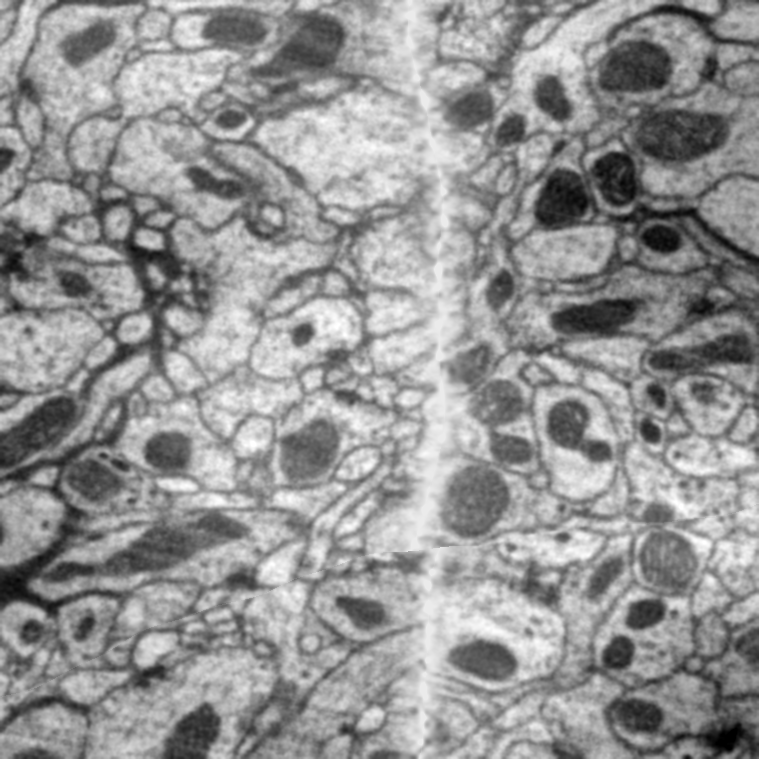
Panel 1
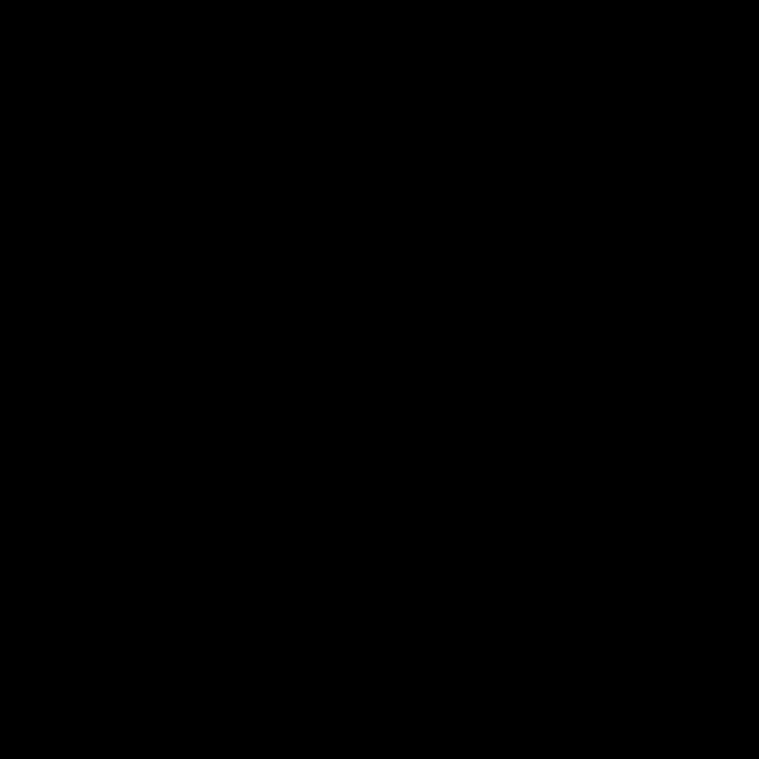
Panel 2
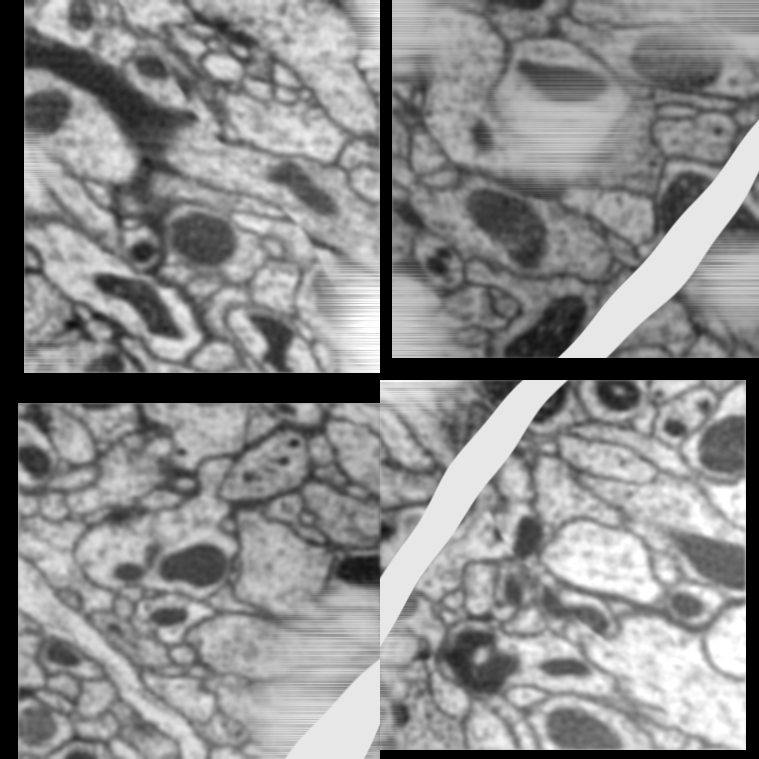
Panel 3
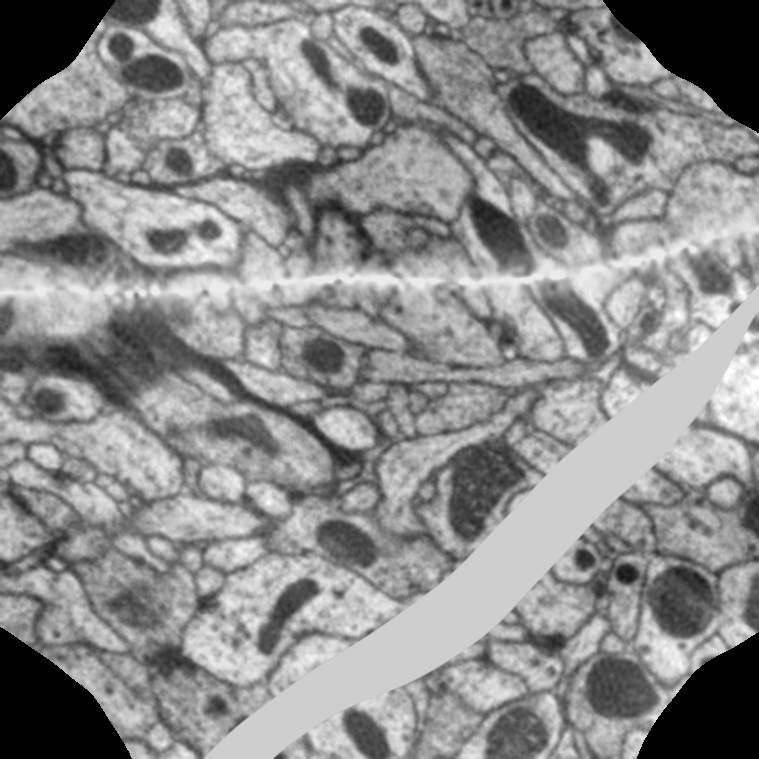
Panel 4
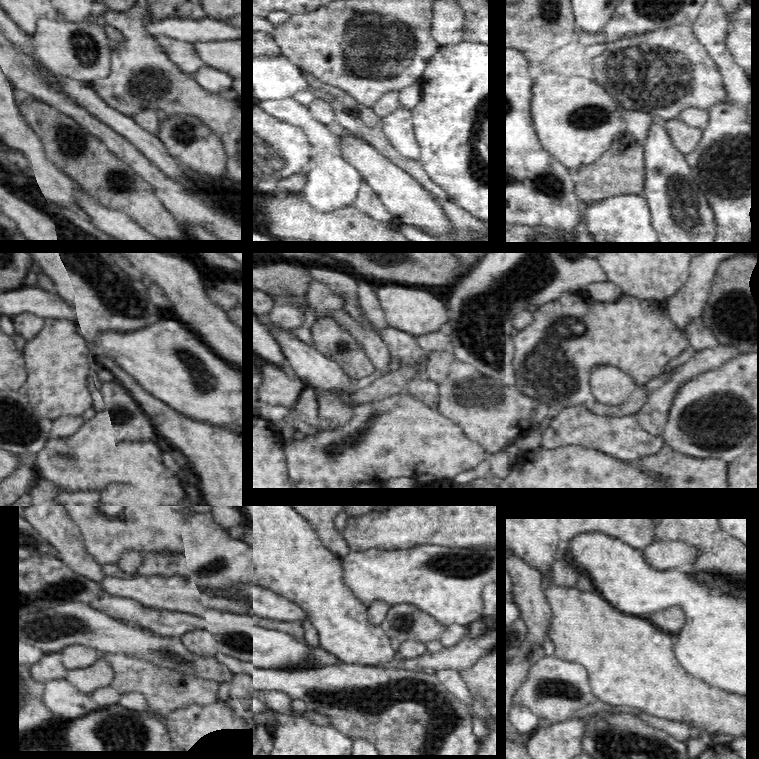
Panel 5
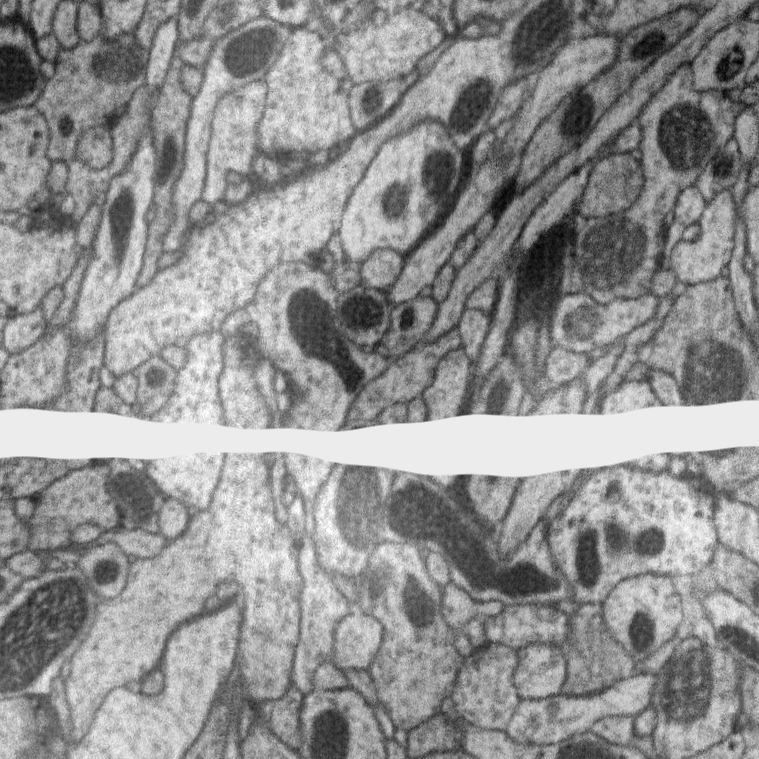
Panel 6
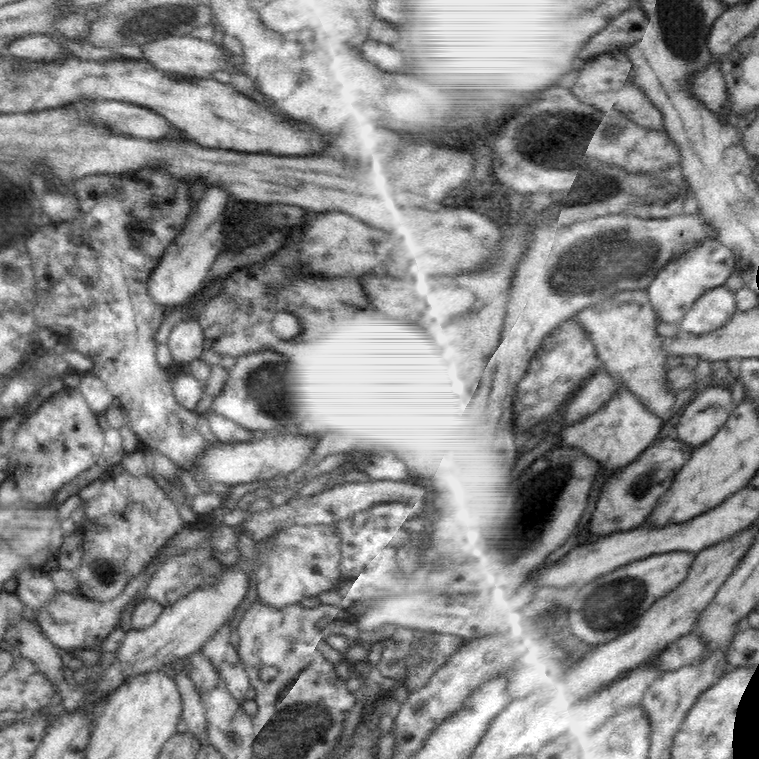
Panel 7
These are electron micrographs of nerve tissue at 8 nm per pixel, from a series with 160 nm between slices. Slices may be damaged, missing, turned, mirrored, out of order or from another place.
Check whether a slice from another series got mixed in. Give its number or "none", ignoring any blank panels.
7

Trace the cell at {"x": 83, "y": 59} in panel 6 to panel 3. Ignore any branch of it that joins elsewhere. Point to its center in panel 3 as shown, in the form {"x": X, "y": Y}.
{"x": 147, "y": 741}

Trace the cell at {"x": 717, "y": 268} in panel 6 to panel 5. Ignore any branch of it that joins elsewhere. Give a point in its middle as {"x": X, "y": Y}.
{"x": 275, "y": 78}

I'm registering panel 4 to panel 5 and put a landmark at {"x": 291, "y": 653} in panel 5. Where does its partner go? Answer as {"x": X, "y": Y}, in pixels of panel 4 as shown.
{"x": 464, "y": 108}

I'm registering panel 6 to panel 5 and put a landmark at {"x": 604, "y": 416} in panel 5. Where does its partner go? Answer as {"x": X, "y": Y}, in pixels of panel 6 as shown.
{"x": 335, "y": 628}

